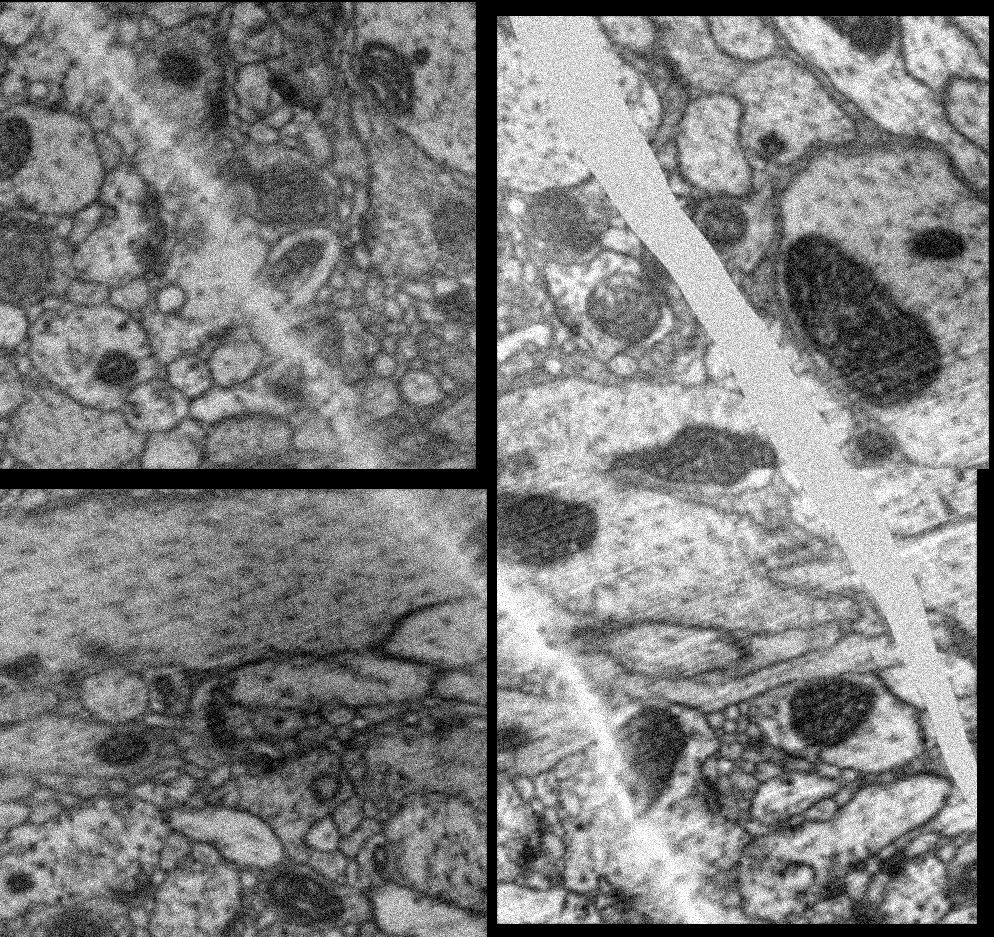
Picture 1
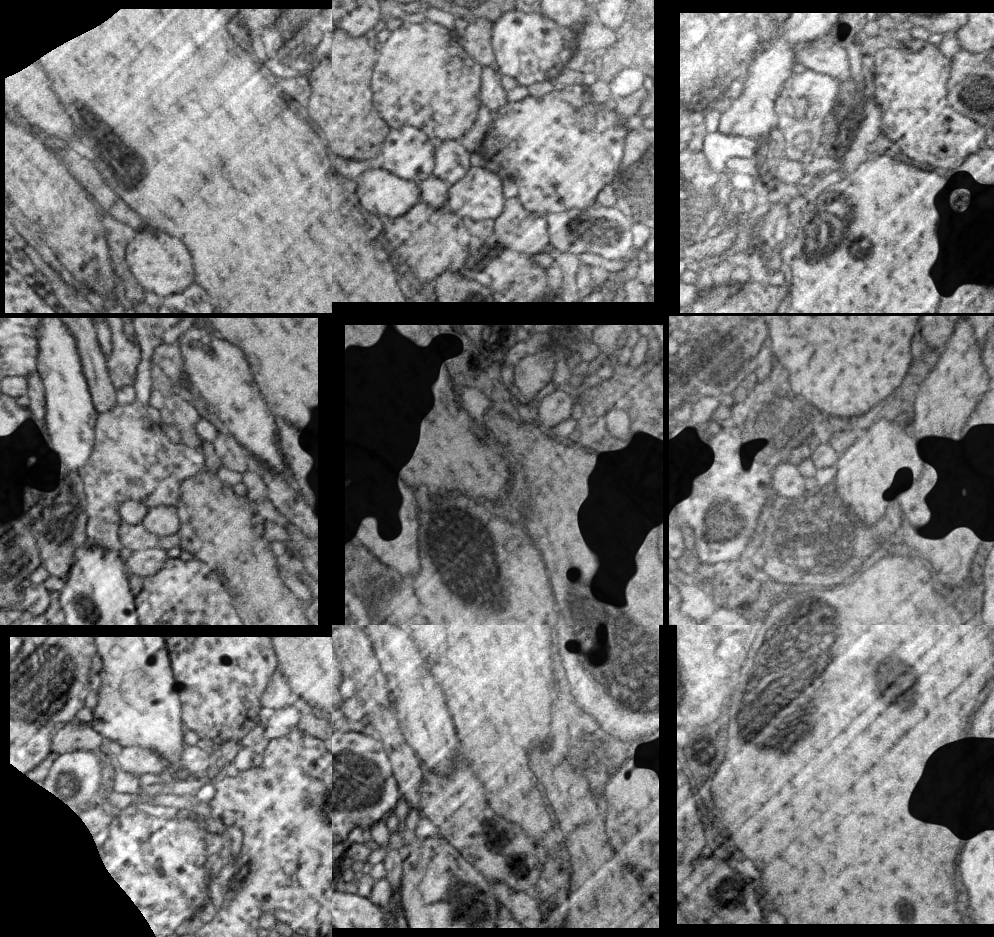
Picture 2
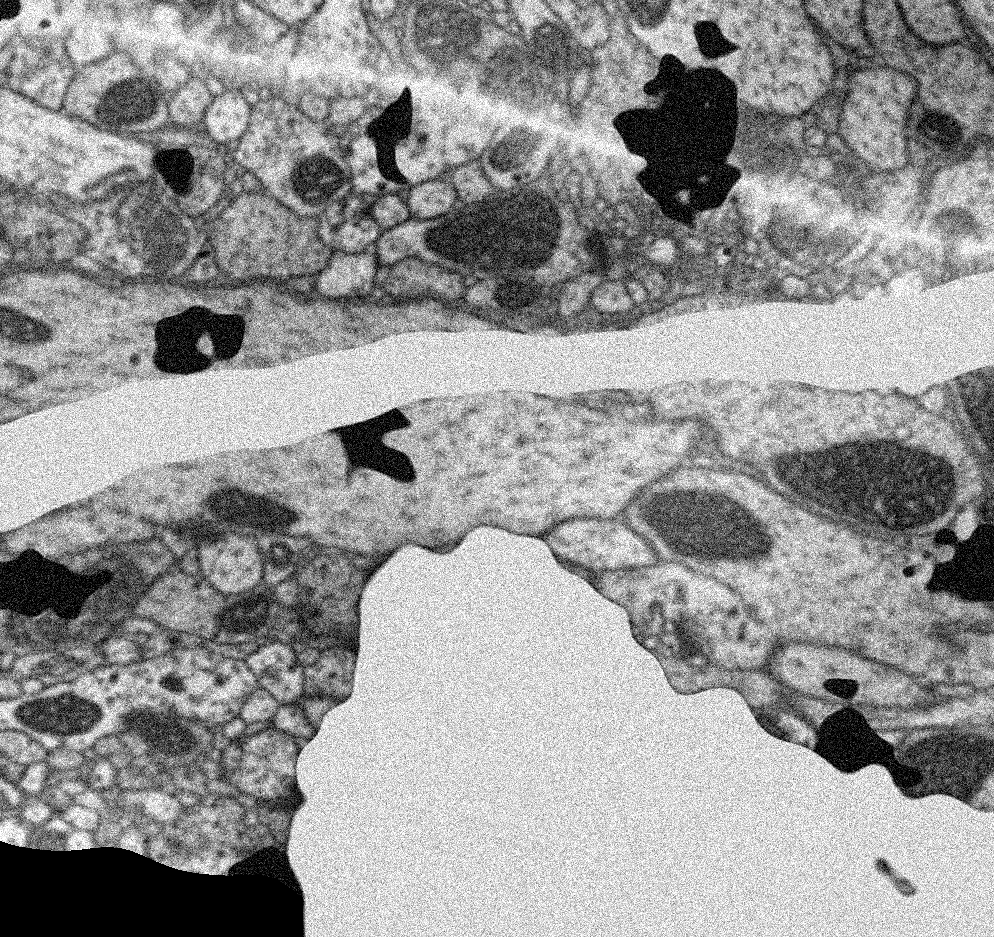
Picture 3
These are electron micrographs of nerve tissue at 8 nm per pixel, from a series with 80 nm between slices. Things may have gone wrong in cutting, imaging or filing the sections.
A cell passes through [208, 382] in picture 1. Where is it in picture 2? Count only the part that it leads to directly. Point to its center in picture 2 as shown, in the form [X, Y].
[451, 159]

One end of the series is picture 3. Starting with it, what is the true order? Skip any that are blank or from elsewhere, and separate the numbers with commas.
3, 1, 2

